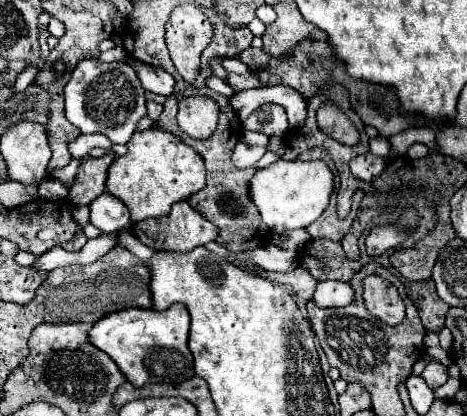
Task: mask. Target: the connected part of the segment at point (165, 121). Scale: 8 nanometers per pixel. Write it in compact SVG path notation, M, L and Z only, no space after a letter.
M189 87L187 91L181 93L183 97L189 97L189 95L211 95L217 103L219 103L219 127L217 131L207 139L207 141L197 141L197 139L191 139L189 135L185 135L179 127L177 127L177 107L179 107L179 99L175 95L167 97L167 101L163 103L163 113L161 117L157 119L157 127L161 127L163 131L169 131L177 137L181 137L183 143L187 143L189 147L193 147L205 161L205 167L207 167L207 185L193 193L187 203L199 211L205 219L209 219L211 223L215 223L219 227L219 237L217 237L217 243L221 243L223 247L227 247L229 251L251 251L255 247L261 247L261 245L267 245L269 239L271 239L271 231L267 229L267 225L261 221L255 205L249 201L249 179L253 177L255 169L245 169L245 171L239 171L231 165L231 153L233 153L233 147L235 143L241 139L241 121L239 117L235 115L235 111L231 111L231 103L229 103L229 97L227 95L219 95L207 87L201 87L201 89L195 89L195 87Z

